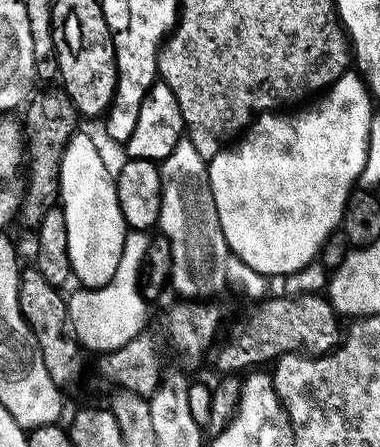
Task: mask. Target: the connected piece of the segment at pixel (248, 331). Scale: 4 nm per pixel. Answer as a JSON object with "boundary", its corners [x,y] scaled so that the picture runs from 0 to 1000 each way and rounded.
{"boundary":[[[787,655],[779,664],[721,664],[705,662],[684,671],[666,691],[611,736],[587,774],[574,774],[563,792],[566,817],[587,839],[618,839],[626,826],[658,828],[663,821],[692,821],[692,814],[721,812],[734,801],[763,790],[795,790],[811,799],[847,799],[855,790],[876,790],[897,770],[897,736],[892,745],[892,718],[887,698],[868,671],[839,655]]]}

